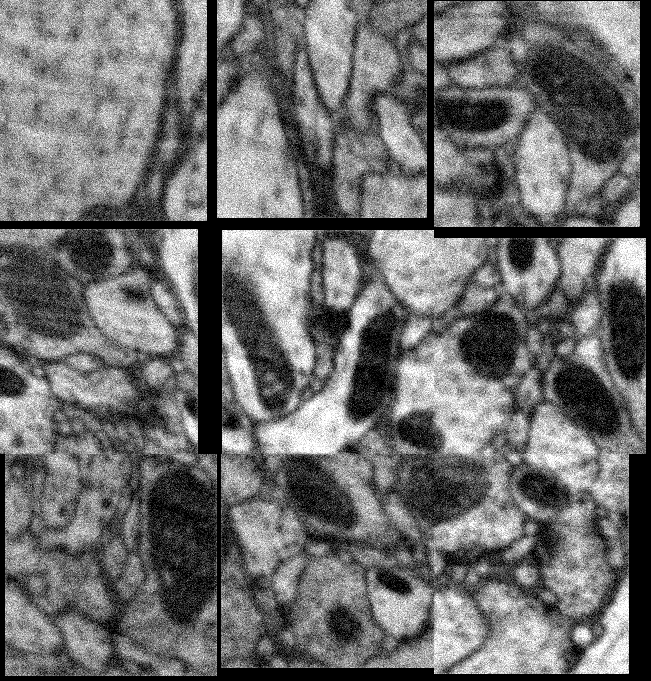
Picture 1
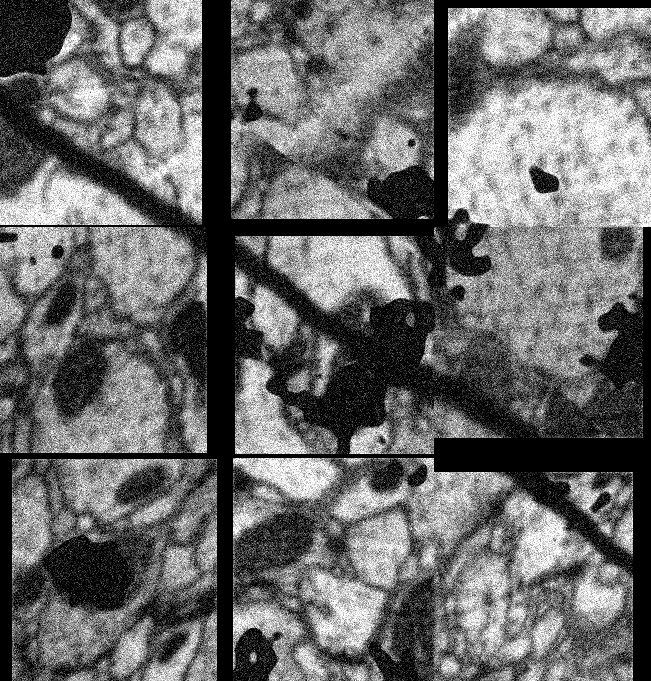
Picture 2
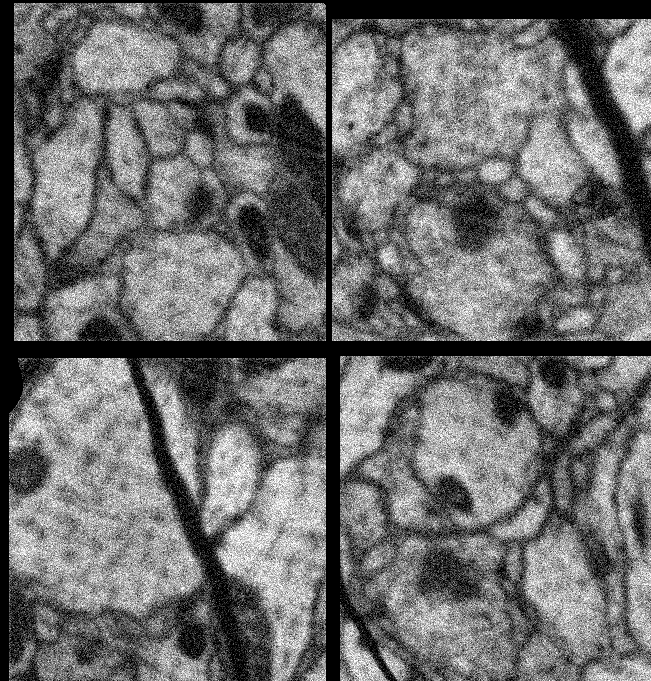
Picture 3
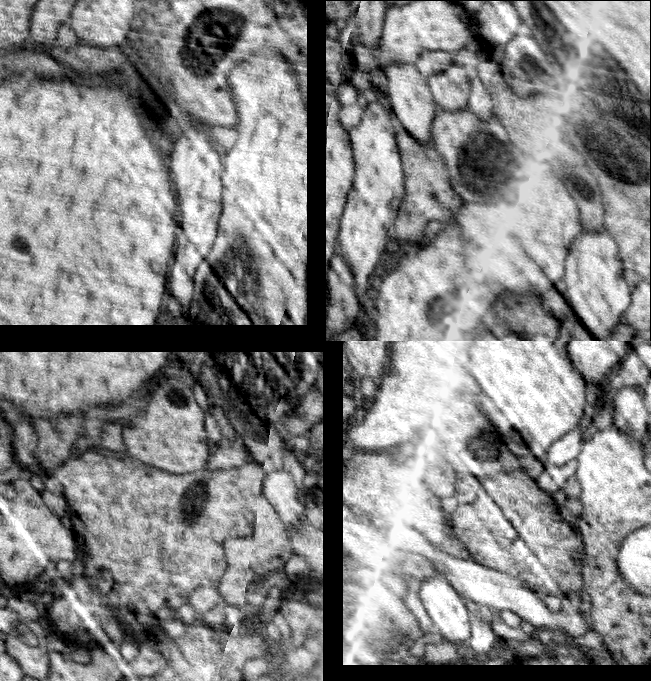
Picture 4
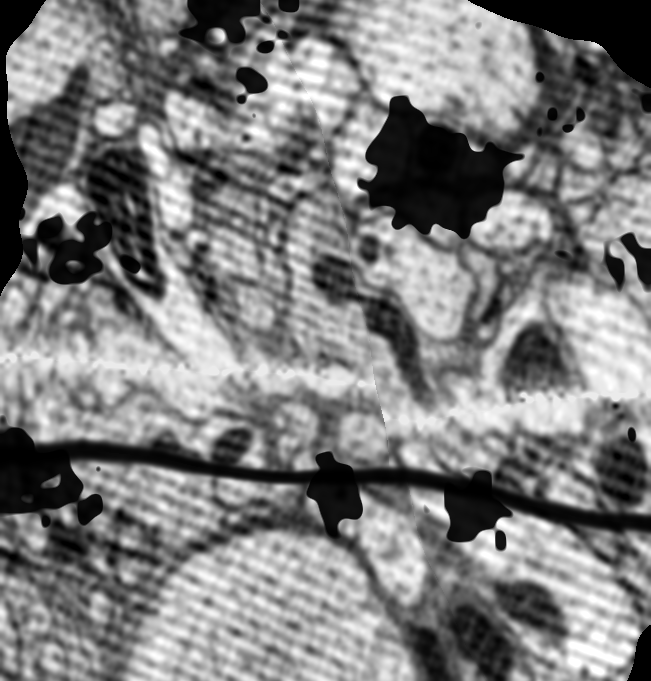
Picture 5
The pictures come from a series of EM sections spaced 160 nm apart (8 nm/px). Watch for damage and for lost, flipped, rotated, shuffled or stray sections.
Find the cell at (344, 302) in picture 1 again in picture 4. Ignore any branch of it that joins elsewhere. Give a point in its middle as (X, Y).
(365, 343)

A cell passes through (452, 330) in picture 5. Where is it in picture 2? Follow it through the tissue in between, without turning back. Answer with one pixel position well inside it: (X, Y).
(99, 429)

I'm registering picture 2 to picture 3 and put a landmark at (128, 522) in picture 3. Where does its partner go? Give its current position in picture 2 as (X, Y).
(520, 287)

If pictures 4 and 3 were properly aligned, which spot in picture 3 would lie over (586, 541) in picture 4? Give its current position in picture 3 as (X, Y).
(520, 645)

